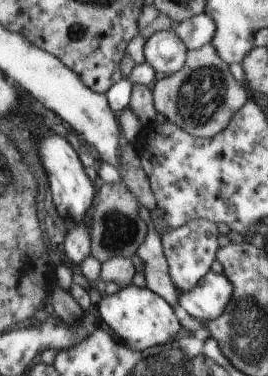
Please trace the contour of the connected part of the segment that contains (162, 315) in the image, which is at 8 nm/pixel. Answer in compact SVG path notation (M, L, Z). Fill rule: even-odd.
M133 285L122 287L112 296L99 295L94 308L101 324L107 326L120 341L140 352L175 341L175 337L183 329L183 323L180 321L182 314L165 296L149 287Z

